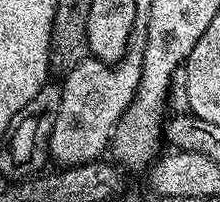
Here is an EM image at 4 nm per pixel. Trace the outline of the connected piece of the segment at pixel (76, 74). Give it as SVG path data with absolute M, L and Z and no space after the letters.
M132 38L127 45L127 52L116 63L102 63L100 59L88 57L68 75L62 76L61 105L57 109L57 121L53 124L53 133L49 137L49 155L54 162L56 159L63 167L78 167L96 162L106 147L108 150L115 126L139 88L143 45L142 38Z

